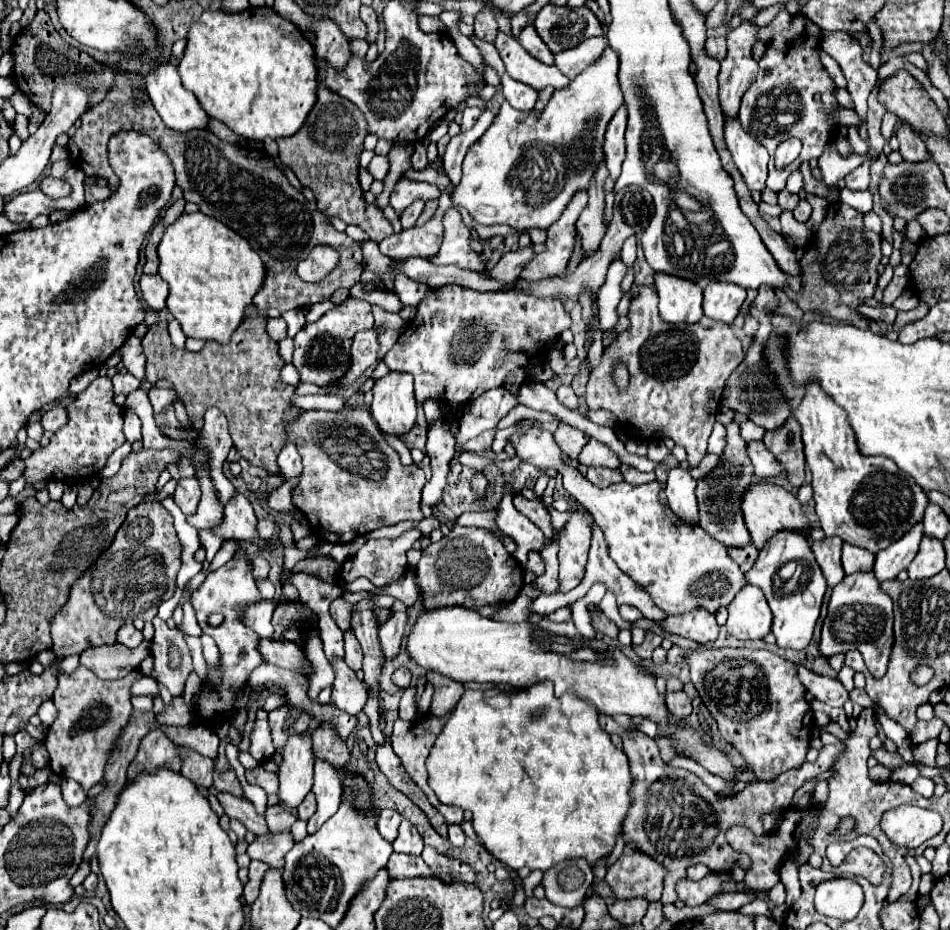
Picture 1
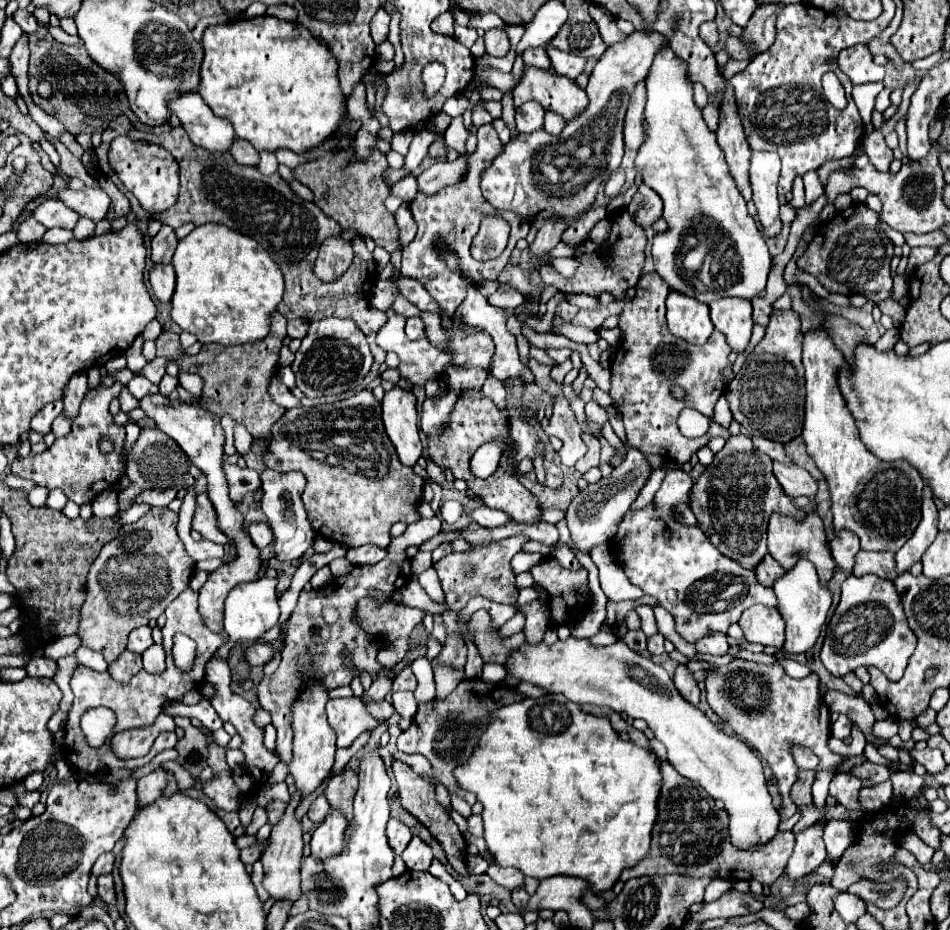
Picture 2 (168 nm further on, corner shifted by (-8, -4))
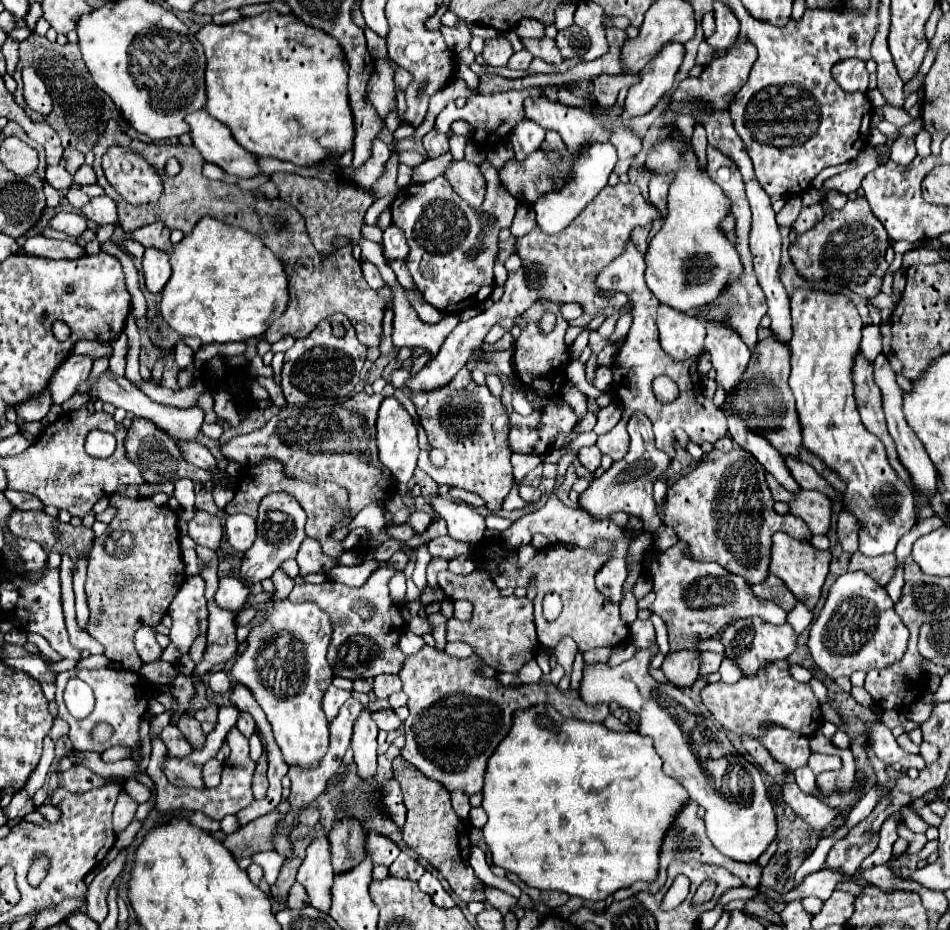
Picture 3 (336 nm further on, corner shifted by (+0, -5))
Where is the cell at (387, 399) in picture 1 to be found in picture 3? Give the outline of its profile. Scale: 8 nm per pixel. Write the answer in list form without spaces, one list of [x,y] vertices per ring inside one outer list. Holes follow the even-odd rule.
[[[394,396],[384,398],[384,402],[378,410],[376,442],[378,442],[380,462],[396,478],[397,491],[403,497],[406,494],[406,484],[408,484],[414,470],[416,470],[416,460],[418,460],[418,454],[420,454],[420,448],[418,448],[418,436],[416,436],[416,426],[412,422],[412,416],[402,408],[402,404]]]

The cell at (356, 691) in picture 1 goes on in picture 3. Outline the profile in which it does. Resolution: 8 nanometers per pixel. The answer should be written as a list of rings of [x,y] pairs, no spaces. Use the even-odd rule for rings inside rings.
[[[394,710],[374,712],[372,716],[374,716],[374,720],[376,720],[378,728],[380,728],[380,730],[386,730],[386,732],[392,732],[392,730],[396,730],[396,728],[402,724],[402,720],[396,716],[396,712],[394,712]]]

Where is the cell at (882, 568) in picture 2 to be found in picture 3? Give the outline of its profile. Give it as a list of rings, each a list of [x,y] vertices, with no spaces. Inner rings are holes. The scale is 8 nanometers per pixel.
[[[854,552],[852,554],[850,566],[848,566],[848,570],[862,570],[862,572],[866,572],[880,586],[886,586],[892,580],[896,568],[898,568],[898,562],[896,562],[896,556],[894,554],[870,558],[870,556],[864,556],[860,552]]]

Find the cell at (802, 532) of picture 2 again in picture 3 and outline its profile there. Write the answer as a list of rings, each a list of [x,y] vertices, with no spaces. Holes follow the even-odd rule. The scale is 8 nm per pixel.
[[[784,532],[774,534],[774,544],[772,544],[772,562],[770,562],[770,572],[776,574],[788,590],[796,596],[796,600],[804,600],[808,608],[816,608],[816,602],[820,598],[824,580],[828,576],[828,566],[830,566],[830,552],[828,550],[814,550],[810,542],[800,542]]]

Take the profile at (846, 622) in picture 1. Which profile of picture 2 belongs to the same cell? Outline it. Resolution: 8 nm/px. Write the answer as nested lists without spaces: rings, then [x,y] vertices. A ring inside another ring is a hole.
[[[850,575],[842,583],[842,599],[830,619],[826,639],[820,651],[824,667],[834,677],[842,677],[860,665],[864,667],[874,665],[890,681],[898,681],[906,671],[914,647],[916,647],[916,637],[908,627],[900,597],[892,581],[880,579],[876,575],[864,575],[864,577]]]

